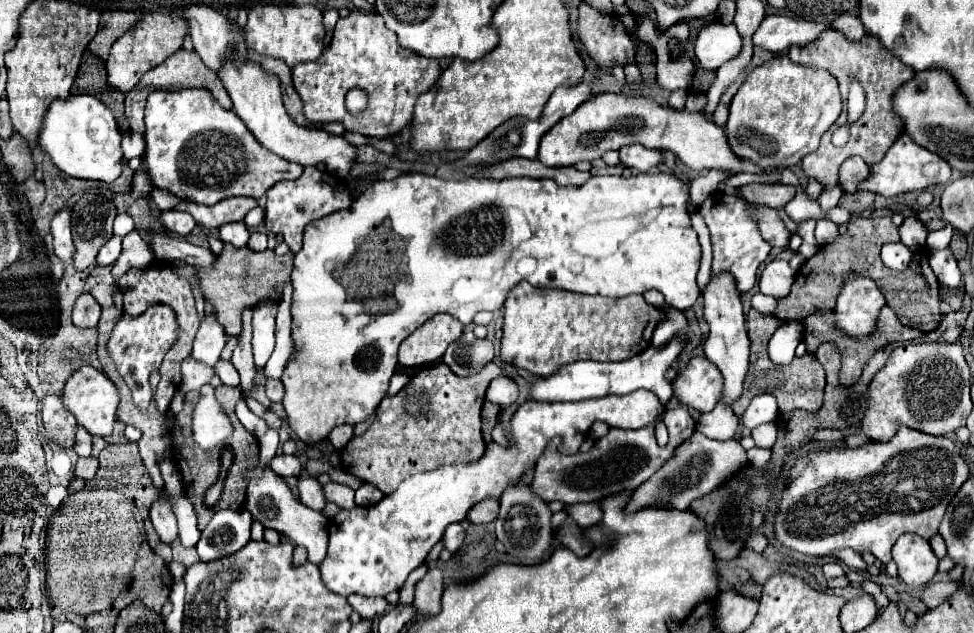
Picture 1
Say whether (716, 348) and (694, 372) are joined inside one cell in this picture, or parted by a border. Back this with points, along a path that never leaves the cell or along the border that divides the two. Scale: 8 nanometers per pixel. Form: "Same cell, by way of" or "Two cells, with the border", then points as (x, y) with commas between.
Two cells, with the border (705, 356), (717, 366), (717, 369), (720, 369), (724, 377), (721, 401)

